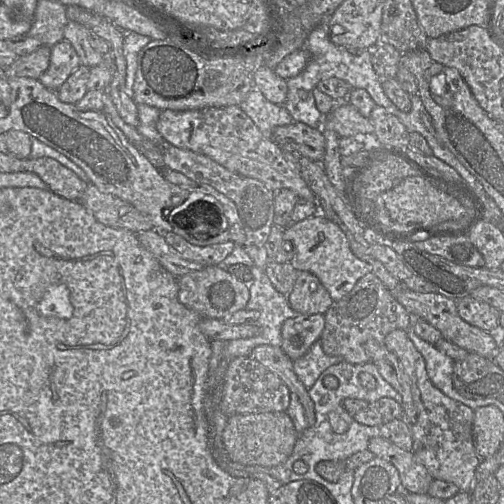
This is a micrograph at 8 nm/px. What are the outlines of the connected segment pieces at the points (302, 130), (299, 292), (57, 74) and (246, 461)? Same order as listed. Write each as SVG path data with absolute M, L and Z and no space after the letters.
M301 122L277 126L272 131L272 140L286 152L321 163L325 154L326 141L321 129L311 128Z
M299 271L292 291L287 295L293 310L302 314L323 314L333 303L329 292L310 272Z
M65 39L51 47L50 63L38 80L48 89L57 89L80 66L79 57L73 46Z
M287 412L242 413L225 416L220 447L214 446L215 461L235 476L264 474L268 468L283 463L292 453L298 438Z

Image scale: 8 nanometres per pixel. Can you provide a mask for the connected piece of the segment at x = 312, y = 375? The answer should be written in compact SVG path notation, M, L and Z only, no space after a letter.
M317 340L304 356L293 361L293 368L299 380L309 389L323 371L342 361L341 356L325 354L320 340Z

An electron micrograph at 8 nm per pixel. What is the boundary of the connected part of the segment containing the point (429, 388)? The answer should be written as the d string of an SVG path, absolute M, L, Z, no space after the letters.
M405 330L391 331L384 340L389 351L398 358L410 379L412 398L417 409L414 422L409 422L413 438L413 453L434 480L455 484L460 492L471 493L475 471L481 462L475 450L473 437L474 410L453 400L440 391L430 380L423 356L416 349Z

